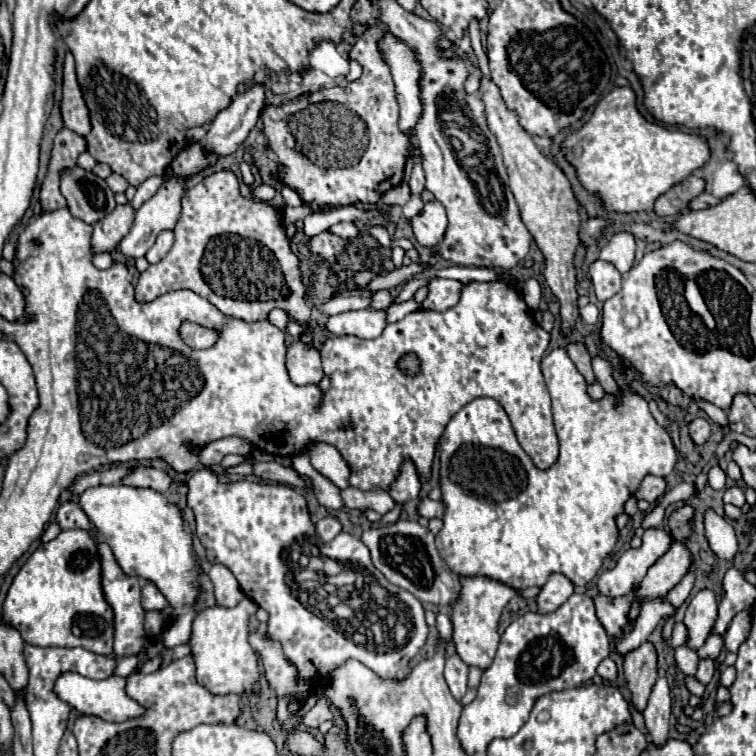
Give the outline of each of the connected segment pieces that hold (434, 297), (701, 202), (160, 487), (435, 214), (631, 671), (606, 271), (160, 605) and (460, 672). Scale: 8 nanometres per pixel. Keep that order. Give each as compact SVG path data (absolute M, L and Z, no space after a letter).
M430 279L428 281L428 297L424 299L422 307L424 309L436 309L436 311L444 311L456 305L460 291L462 291L462 283L454 281L454 279Z
M702 193L702 195L698 195L698 197L688 205L688 209L692 209L692 211L708 209L708 207L712 207L712 205L718 205L720 201L722 201L722 197L714 197L712 193Z
M136 465L134 473L128 475L126 479L122 479L124 485L132 485L132 487L150 487L154 491L160 491L164 493L172 479L168 477L166 471L162 469L156 469L156 467L146 467L146 465Z
M440 201L424 203L424 209L416 217L412 217L414 237L418 239L418 243L430 249L442 241L446 227L448 227L446 209L440 205Z
M642 643L638 649L624 657L624 677L632 693L632 705L636 711L644 711L652 685L656 683L656 649L652 643Z
M596 259L590 263L588 273L590 273L590 281L594 285L598 299L608 299L618 291L618 287L620 287L618 283L620 283L622 275L618 273L618 269L612 263Z
M150 581L142 587L142 607L146 611L164 611L168 607L166 597Z
M448 657L446 659L446 669L444 669L444 679L450 687L450 693L456 701L460 701L466 693L466 679L468 679L468 665L458 657Z

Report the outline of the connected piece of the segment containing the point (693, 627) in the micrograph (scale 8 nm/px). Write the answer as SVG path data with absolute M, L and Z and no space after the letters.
M712 589L698 591L692 601L688 603L684 625L688 629L688 645L702 647L704 641L710 637L712 627L716 623L718 609L716 609L716 595Z

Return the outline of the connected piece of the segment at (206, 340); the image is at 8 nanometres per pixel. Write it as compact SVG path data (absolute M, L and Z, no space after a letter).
M184 322L180 327L180 336L184 339L186 345L194 347L194 349L208 349L216 343L218 334L215 330L202 327L191 322Z

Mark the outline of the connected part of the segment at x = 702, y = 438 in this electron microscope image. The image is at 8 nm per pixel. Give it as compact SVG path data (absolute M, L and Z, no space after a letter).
M696 417L696 419L690 423L690 435L692 435L692 441L694 441L696 445L706 443L706 439L710 437L710 433L712 433L712 429L710 429L708 419Z

